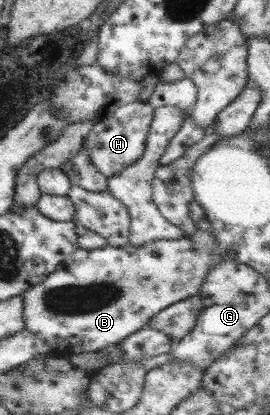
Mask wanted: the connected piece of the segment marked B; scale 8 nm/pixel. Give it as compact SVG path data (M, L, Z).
M190 237L172 240L152 240L142 246L128 244L114 247L106 244L97 249L76 249L40 284L35 284L22 293L25 328L42 338L50 348L66 355L80 352L96 352L111 345L118 345L134 332L145 328L150 319L164 308L199 295L208 276L208 270L220 260L235 260L230 253L216 242L214 247L194 245Z

